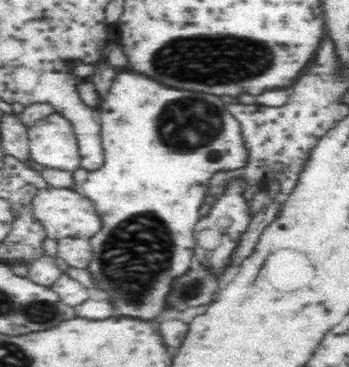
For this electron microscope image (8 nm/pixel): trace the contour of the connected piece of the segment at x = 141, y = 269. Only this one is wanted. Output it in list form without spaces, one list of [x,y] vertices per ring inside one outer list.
[[[131,70],[115,77],[102,97],[99,118],[104,163],[101,168],[79,167],[71,173],[73,189],[90,200],[101,223],[99,230],[89,237],[92,259],[86,269],[96,288],[107,294],[117,316],[159,322],[169,310],[167,298],[171,296],[173,282],[196,265],[194,232],[201,220],[199,206],[207,195],[209,178],[221,168],[239,168],[245,164],[241,127],[223,102],[221,106],[205,106],[203,93],[175,92]]]

